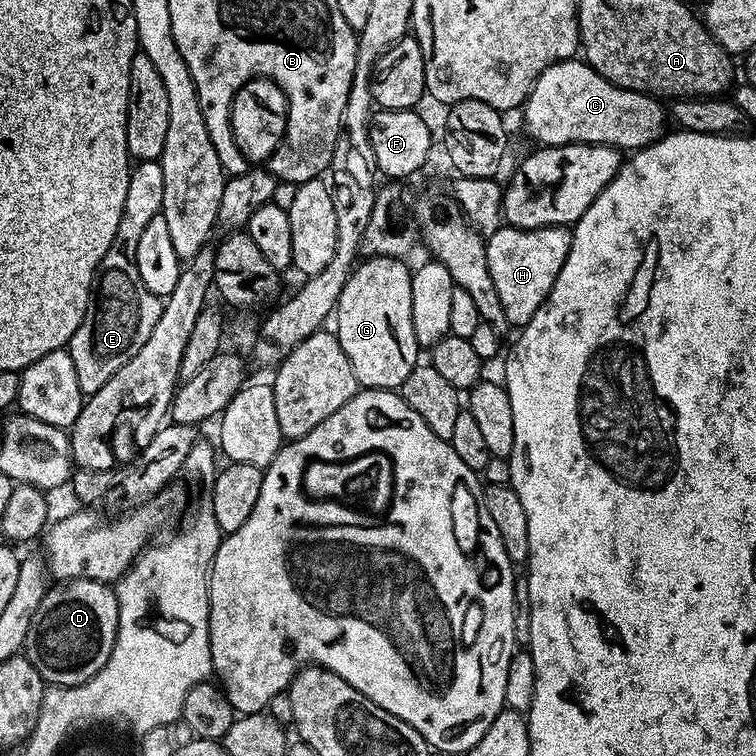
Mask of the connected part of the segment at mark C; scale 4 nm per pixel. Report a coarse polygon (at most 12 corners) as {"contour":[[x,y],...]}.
{"contour":[[583,59],[552,64],[522,105],[540,146],[635,150],[665,135],[655,96]]}

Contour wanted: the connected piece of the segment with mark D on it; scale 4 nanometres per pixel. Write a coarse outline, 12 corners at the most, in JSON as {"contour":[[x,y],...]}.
{"contour":[[53,583],[23,651],[49,685],[84,684],[114,650],[111,583]]}

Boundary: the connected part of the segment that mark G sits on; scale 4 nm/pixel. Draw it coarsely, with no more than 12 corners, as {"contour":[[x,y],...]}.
{"contour":[[361,259],[334,331],[361,389],[399,389],[422,349],[413,269]]}

